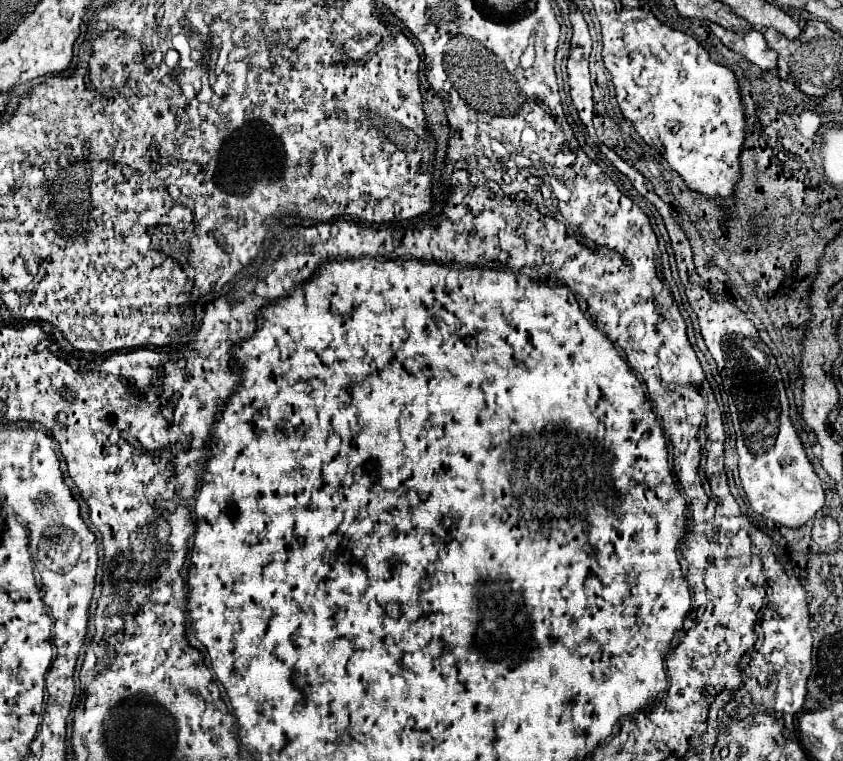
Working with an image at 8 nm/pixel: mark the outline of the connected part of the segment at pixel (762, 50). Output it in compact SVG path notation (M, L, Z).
M711 24L711 30L713 30L713 34L715 34L727 48L731 48L733 52L739 52L741 56L745 56L747 60L751 60L751 62L757 64L759 68L763 68L763 70L777 68L775 50L767 48L767 44L765 44L765 40L763 40L763 34L761 34L759 30L751 28L749 32L739 34L739 32L725 30L725 28L719 26L719 24Z

